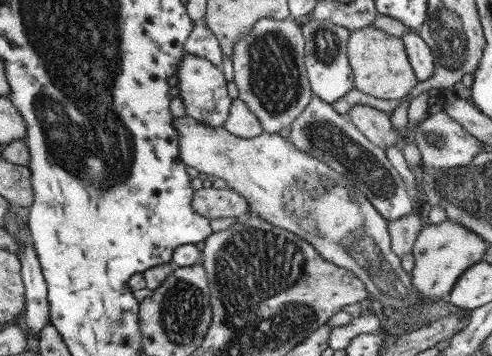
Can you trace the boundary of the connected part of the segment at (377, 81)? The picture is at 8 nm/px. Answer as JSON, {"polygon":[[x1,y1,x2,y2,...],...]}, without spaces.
{"polygon":[[376,27,351,30,347,55,354,75,354,87,373,95,377,99,408,98,418,79,408,60,404,41,400,37,389,35]]}

